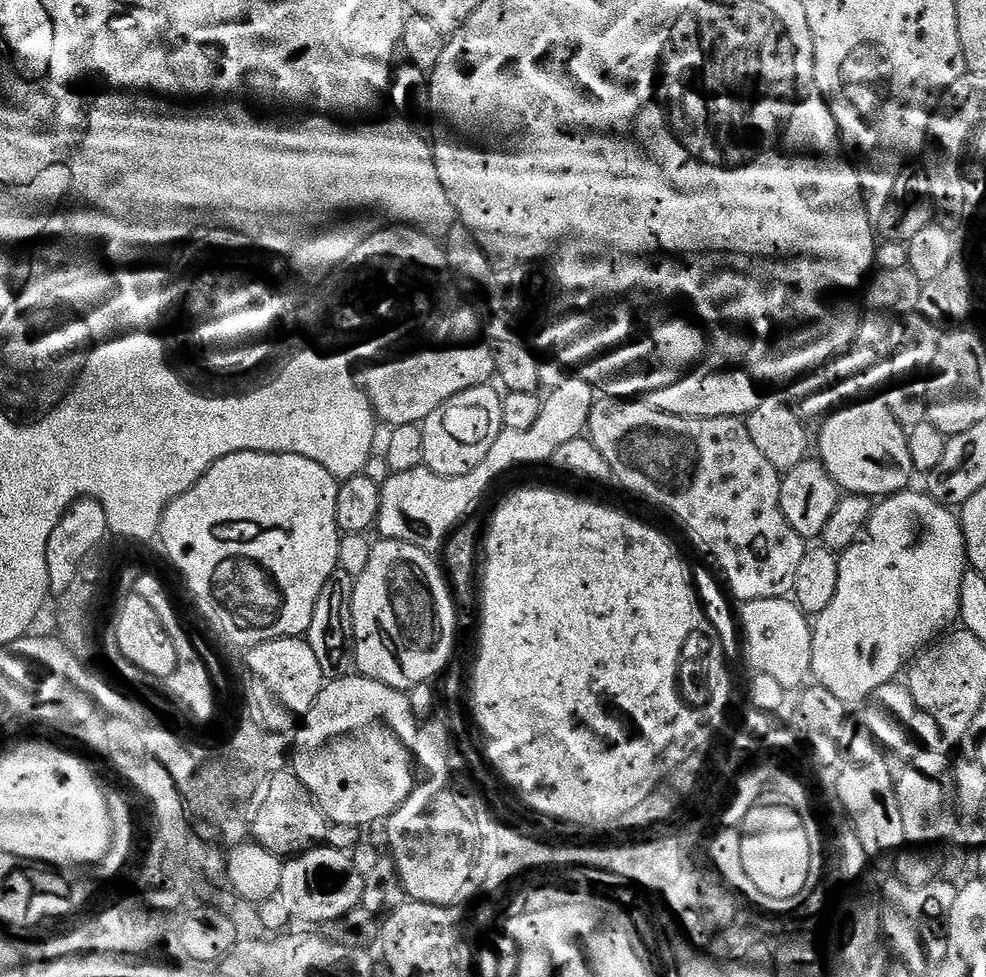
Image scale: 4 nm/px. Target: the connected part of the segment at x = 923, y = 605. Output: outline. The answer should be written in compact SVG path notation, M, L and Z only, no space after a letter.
M912 491L896 492L890 497L881 499L873 507L872 517L868 519L868 524L864 527L864 535L854 541L839 557L838 591L834 593L830 606L826 606L826 610L822 610L822 614L815 617L814 620L811 675L814 677L815 683L822 685L826 690L830 690L830 694L835 694L845 706L852 706L852 704L856 704L856 706L863 705L864 701L870 698L870 694L874 694L874 690L878 690L878 686L893 683L899 677L896 675L899 672L901 675L905 671L909 661L917 653L933 643L941 634L947 633L957 623L960 615L960 583L968 568L968 555L966 554L966 546L962 538L957 513L948 505L940 504L933 496L928 495L927 491Z

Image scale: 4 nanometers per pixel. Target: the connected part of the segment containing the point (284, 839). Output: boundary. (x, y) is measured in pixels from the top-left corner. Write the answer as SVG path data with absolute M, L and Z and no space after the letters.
M291 770L279 772L274 774L274 778L270 778L266 794L260 797L260 805L251 813L251 822L251 839L281 858L298 856L301 852L307 852L309 848L323 845L330 823L323 810L316 804L316 799L312 797L310 790L306 790L304 783Z

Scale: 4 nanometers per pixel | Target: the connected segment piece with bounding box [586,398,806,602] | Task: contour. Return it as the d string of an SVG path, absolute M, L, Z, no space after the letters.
M600 398L590 410L588 419L588 430L586 433L588 439L598 446L598 454L606 458L606 463L610 465L615 483L620 483L628 492L633 492L636 496L641 496L644 500L649 500L652 504L657 504L660 508L665 508L678 523L684 527L684 532L705 552L712 556L711 563L718 569L727 591L731 593L737 601L747 602L749 600L778 600L787 597L794 586L794 577L798 575L798 565L806 551L806 541L803 536L798 534L786 522L786 518L780 509L780 482L782 473L774 470L770 462L754 446L754 441L750 439L747 423L738 416L719 416L718 418L693 418L691 416L675 416L669 412L663 412L657 408L651 408L643 399L621 400L619 398Z

